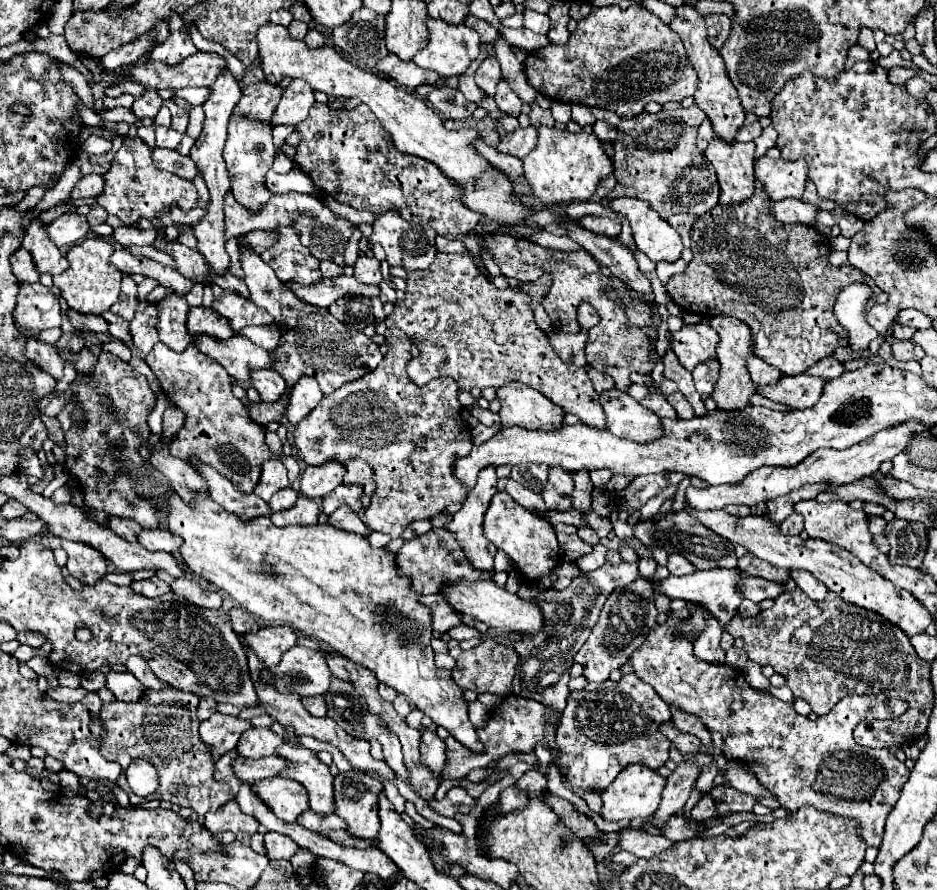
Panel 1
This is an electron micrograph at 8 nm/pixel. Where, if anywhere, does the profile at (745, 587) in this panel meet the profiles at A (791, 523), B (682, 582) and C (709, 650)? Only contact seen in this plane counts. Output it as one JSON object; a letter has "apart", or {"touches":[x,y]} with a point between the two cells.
{"A":"apart","B":{"touches":[737,587]},"C":"apart"}

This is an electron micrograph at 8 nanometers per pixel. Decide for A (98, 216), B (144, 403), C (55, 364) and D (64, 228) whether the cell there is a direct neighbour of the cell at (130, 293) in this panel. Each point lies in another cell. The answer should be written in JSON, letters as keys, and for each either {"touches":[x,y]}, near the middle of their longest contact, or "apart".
{"A":"apart","B":"apart","C":"apart","D":"apart"}

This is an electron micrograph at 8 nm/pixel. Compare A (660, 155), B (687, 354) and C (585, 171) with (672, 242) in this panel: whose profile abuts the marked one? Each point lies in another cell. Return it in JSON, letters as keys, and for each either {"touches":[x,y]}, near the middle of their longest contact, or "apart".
{"A":{"touches":[644,201]},"B":"apart","C":"apart"}

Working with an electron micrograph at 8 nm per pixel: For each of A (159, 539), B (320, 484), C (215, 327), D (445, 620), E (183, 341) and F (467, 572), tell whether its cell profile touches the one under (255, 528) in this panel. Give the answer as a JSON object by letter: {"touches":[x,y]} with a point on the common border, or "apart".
{"A":{"touches":[177,536]},"B":"apart","C":"apart","D":{"touches":[427,610]},"E":"apart","F":{"touches":[404,577]}}

